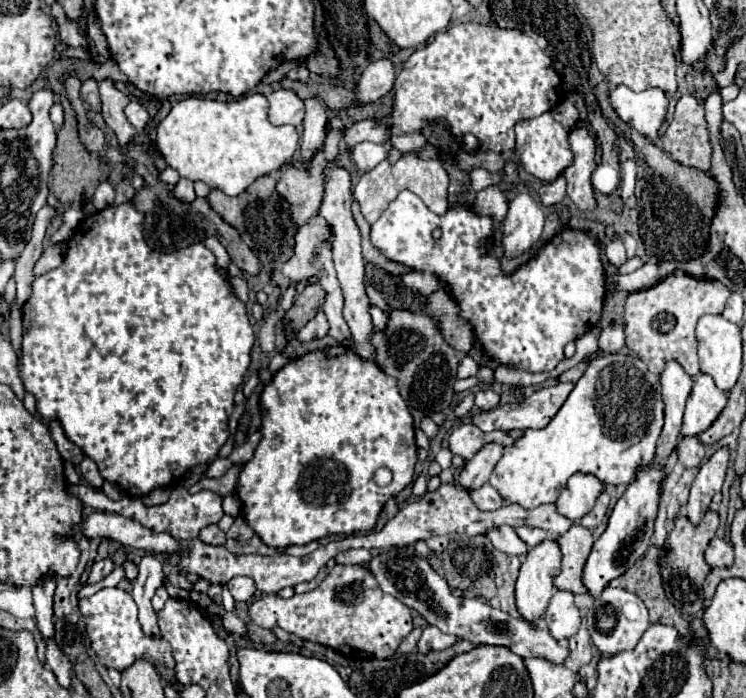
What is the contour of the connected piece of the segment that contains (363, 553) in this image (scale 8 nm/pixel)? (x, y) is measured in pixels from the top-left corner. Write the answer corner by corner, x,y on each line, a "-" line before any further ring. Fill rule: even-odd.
357,548
357,550
347,550
347,552
339,552
335,556
337,564
367,564
371,560
371,552
365,548

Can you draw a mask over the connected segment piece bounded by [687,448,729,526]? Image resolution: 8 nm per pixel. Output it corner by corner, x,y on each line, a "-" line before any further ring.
721,448
705,462
705,466
701,466
699,474
695,476
687,502
687,518
691,520
691,524
695,526
699,524
699,520
705,516
711,504
711,498
717,492
721,492
727,462
729,462
729,448

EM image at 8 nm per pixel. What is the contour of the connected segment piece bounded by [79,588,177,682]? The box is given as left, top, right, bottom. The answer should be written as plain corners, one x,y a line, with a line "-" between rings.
103,588
103,590
95,592
91,598
79,600
79,612
85,618
87,636
91,640
91,646
93,646
99,662
105,668
125,670
135,660
147,660
157,668
157,672
163,680
177,682
171,646
163,638
155,640
155,636
143,634
141,624
137,622
137,604
129,592
125,592
123,588

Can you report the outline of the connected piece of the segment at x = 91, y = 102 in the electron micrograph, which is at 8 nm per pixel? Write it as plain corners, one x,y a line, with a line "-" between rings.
89,78
89,80
83,82
83,86
81,86
81,100
87,102
89,110
93,110
93,112
99,112
101,110
99,92
97,92
97,80

